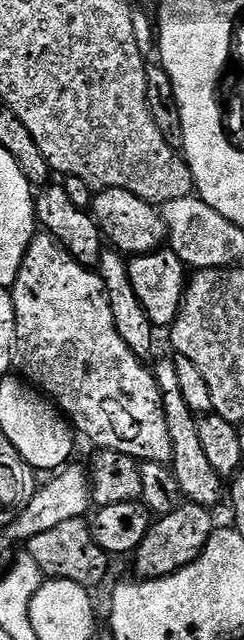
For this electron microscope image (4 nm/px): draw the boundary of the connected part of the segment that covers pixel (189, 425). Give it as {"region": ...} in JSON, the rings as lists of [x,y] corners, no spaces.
{"region":[[[161,359],[152,364],[151,370],[155,381],[159,385],[163,417],[167,421],[167,429],[171,433],[171,449],[173,462],[171,464],[173,475],[179,481],[182,496],[188,502],[208,509],[215,508],[217,502],[224,500],[227,495],[226,480],[215,469],[211,469],[208,458],[203,453],[203,444],[199,442],[199,429],[197,428],[198,412],[192,411],[179,390],[179,373],[175,373],[173,359]]]}

